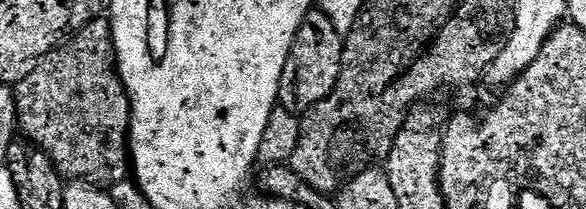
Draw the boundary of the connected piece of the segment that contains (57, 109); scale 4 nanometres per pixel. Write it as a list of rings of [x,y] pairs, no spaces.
[[[99,18],[88,22],[65,44],[44,57],[16,86],[16,124],[27,141],[40,149],[67,181],[82,180],[109,190],[128,176],[128,137],[130,135],[130,96],[118,73],[114,35],[110,21]]]

